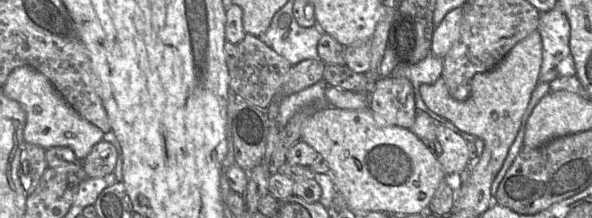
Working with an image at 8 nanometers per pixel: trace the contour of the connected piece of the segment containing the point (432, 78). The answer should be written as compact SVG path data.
M429 54L425 59L415 65L396 65L388 78L406 78L414 88L415 106L417 111L428 113L433 119L440 124L449 128L456 134L463 137L466 141L475 143L477 137L459 130L454 124L446 120L444 117L431 111L424 103L421 94L420 86L423 84L433 85L442 76L443 59Z

